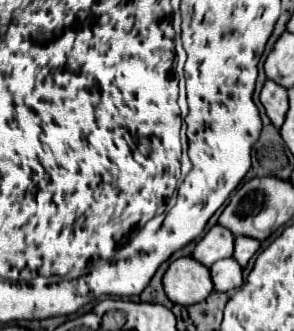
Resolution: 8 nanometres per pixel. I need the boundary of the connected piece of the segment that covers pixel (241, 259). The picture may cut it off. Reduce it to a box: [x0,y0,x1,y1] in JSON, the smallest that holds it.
[234,237,260,267]

